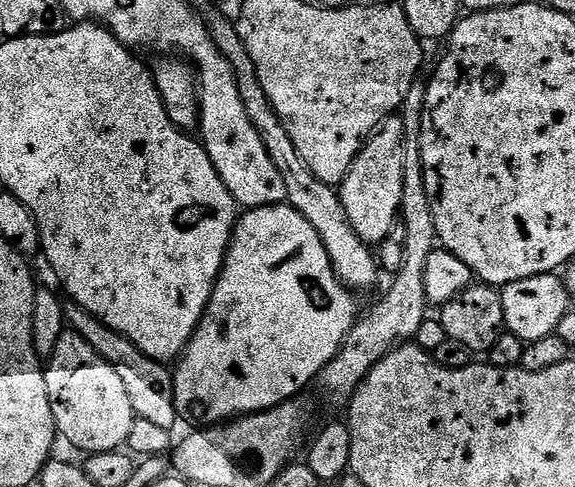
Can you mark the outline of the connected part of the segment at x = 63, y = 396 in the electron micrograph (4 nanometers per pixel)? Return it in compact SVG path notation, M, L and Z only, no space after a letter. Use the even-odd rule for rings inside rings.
M66 330L59 338L59 346L55 346L53 355L47 360L45 381L51 402L51 414L55 418L55 426L62 441L74 444L79 451L85 452L84 454L115 452L128 445L131 426L135 419L131 397L127 395L119 374L115 374L111 365L76 332Z

